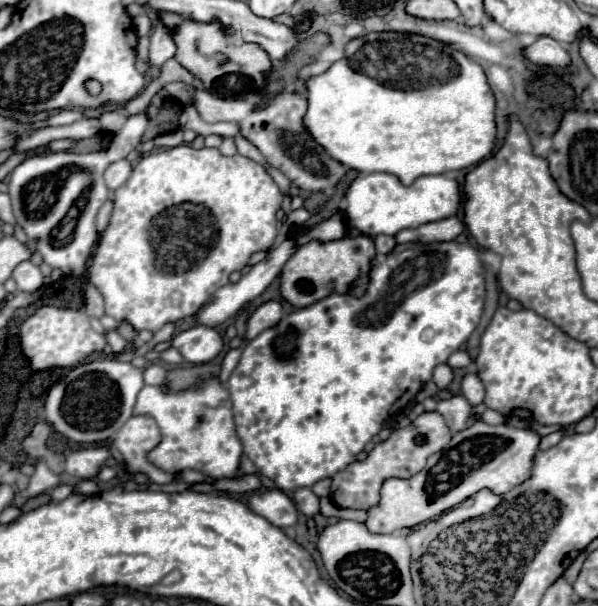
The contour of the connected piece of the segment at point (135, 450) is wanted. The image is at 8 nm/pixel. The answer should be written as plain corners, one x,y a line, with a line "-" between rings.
132,415
116,433
112,447
118,449
126,461
126,465
132,469
132,473
146,473
150,481
164,485
172,481
170,473
160,471
152,463
146,461
146,453
158,445
160,431
152,417
146,415

